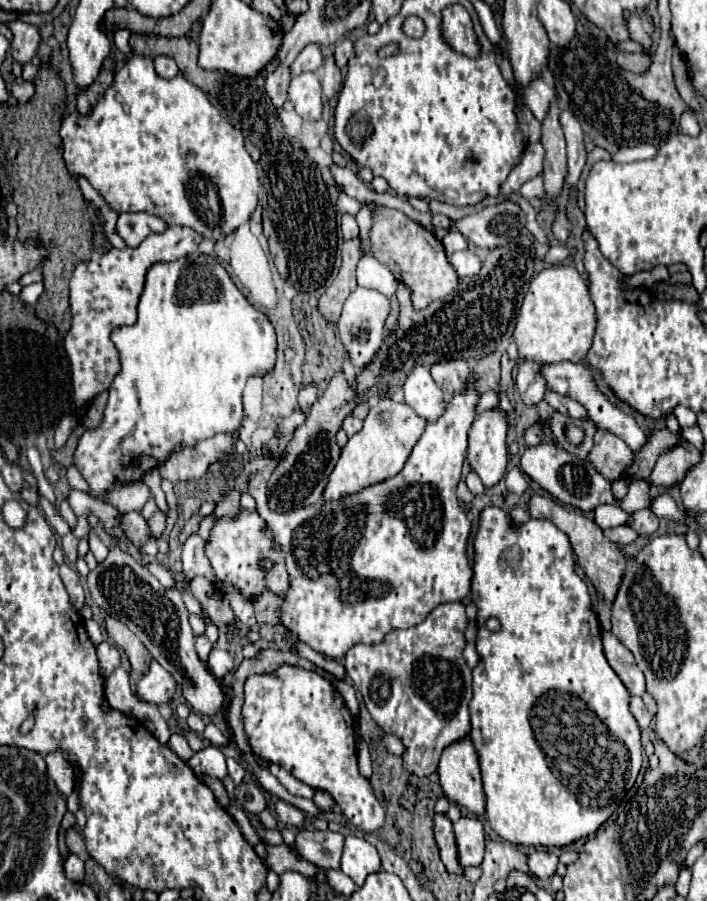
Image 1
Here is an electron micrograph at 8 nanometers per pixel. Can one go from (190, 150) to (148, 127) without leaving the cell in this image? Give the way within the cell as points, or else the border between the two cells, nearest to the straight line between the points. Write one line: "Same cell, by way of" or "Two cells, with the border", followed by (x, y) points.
Same cell, by way of (192, 146), (166, 121)

